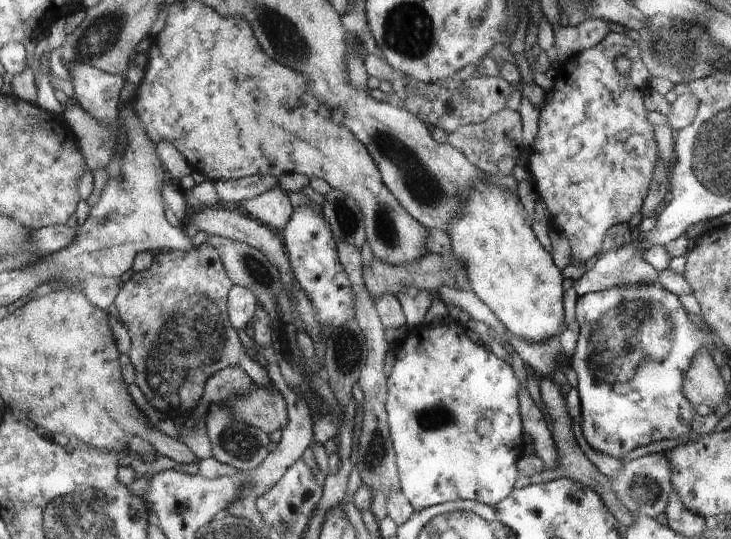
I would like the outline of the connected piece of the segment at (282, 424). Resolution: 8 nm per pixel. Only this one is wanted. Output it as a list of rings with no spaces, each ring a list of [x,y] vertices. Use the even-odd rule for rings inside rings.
[[[254,384],[250,394],[238,398],[236,402],[226,402],[232,408],[234,418],[270,434],[274,430],[286,428],[289,414],[285,398],[272,386],[260,388]]]

